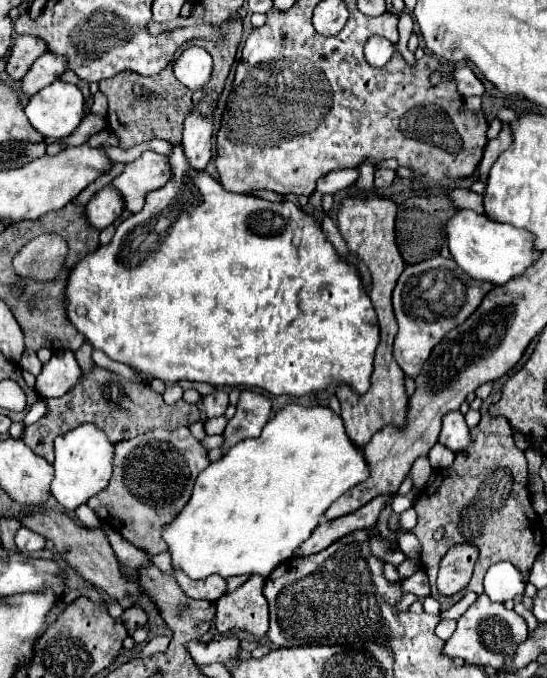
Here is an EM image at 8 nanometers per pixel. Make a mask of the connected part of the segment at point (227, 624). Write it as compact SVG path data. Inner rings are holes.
M251 575L239 589L217 601L215 625L219 633L227 633L229 629L245 629L259 637L267 633L269 609L263 597L263 585L263 577Z

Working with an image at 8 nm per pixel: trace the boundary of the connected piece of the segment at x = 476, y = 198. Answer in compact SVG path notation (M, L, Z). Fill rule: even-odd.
M455 189L449 193L449 197L453 199L455 205L459 205L459 209L473 209L479 215L485 215L485 207L483 207L483 195L477 195L469 189Z

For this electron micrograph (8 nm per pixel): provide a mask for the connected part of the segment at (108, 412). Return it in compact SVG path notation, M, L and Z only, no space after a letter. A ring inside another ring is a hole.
M95 367L89 375L85 375L77 385L75 391L69 391L67 395L59 397L59 399L45 399L47 403L47 415L41 417L37 423L25 427L25 435L23 441L43 459L47 459L49 463L53 461L53 441L57 435L71 431L77 425L83 423L93 423L97 425L101 431L105 431L105 435L109 437L109 441L117 443L123 439L133 439L141 433L165 427L165 429L177 429L181 425L191 425L195 421L199 421L201 411L197 405L189 405L185 401L175 403L173 407L169 407L161 395L157 395L149 385L143 383L131 383L107 369Z

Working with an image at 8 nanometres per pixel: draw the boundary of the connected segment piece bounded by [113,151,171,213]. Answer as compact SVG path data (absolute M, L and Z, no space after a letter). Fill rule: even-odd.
M145 151L139 159L125 165L125 171L113 179L113 187L117 187L125 197L127 211L139 213L145 205L145 195L165 187L169 177L169 157L155 151Z

